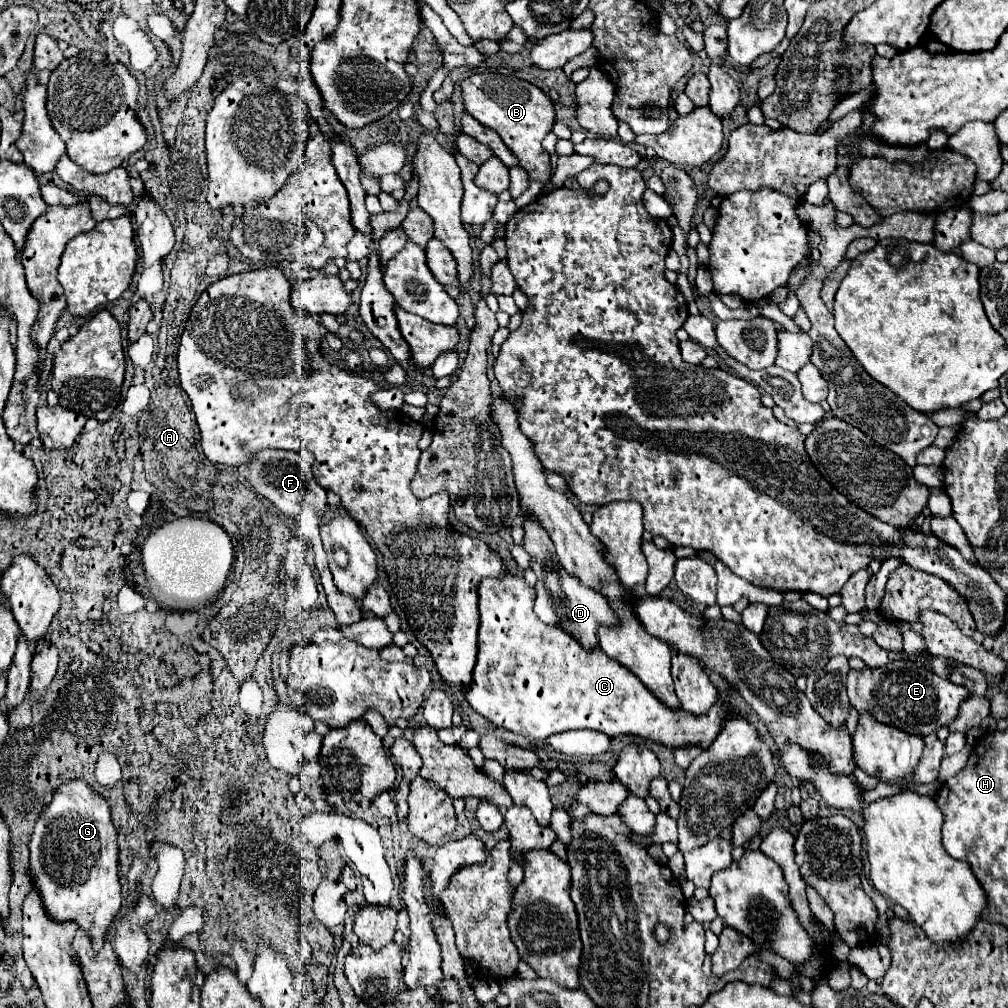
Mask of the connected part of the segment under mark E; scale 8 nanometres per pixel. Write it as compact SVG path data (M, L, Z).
M892 660L880 668L850 670L846 686L850 704L858 712L868 712L882 724L906 730L908 734L918 734L922 738L936 732L940 726L950 724L952 718L956 718L958 704L970 696L966 688L960 688L946 678L938 678L908 660Z

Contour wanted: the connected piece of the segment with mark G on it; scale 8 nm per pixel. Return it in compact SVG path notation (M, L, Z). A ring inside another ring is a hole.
M68 780L54 790L54 798L46 812L36 820L30 840L30 870L34 884L40 888L46 912L54 920L76 920L78 926L92 938L94 950L100 950L104 936L122 906L118 880L118 844L116 828L110 820L108 802L94 792L86 780Z

